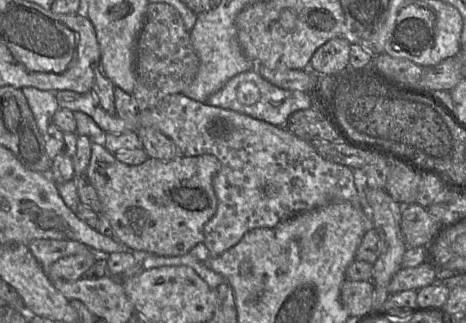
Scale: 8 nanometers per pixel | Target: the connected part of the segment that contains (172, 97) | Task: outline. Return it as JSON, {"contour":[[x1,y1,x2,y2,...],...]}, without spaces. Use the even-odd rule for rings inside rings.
{"contour":[[70,90,50,91,54,93,59,108,81,111,90,116,105,132,121,134,137,132,141,127,153,127,170,138,183,156,214,155,221,167,213,178,213,189,217,198,217,210,204,226,203,244,209,257,217,257,235,246,242,237,255,228,274,228,280,223,303,212,325,207,334,202,350,202,364,206,364,185,359,185,356,171,322,158,310,141,299,138,284,126,274,126,237,111,198,102,183,94,170,94,151,109,139,111,133,118,121,118,106,112,92,91,78,93]]}

